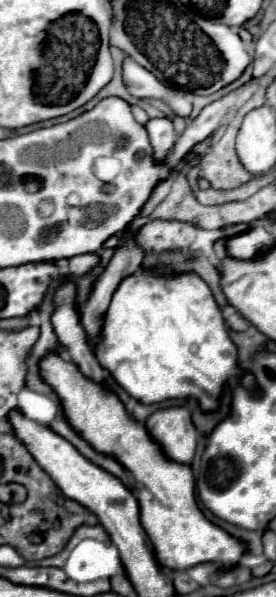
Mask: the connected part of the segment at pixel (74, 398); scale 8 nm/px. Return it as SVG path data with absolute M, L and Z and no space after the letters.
M57 353L47 355L41 361L43 379L59 393L65 417L101 453L113 455L123 467L127 467L139 487L141 521L147 535L153 541L159 565L173 571L183 571L199 563L219 563L223 571L233 569L247 551L247 543L235 539L225 529L205 519L195 499L195 481L189 465L177 465L167 461L159 445L149 437L143 423L135 421L119 401L119 397L105 385L97 385L83 377L83 373L69 361L63 361Z

